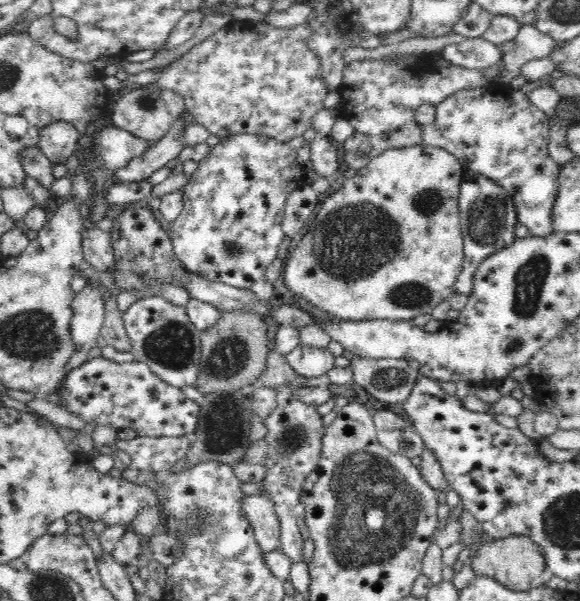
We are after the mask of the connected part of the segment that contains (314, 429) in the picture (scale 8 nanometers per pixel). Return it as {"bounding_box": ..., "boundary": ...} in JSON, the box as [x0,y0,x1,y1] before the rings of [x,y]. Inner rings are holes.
{"bounding_box":[244,384,325,562],"boundary":[[[284,384],[277,390],[276,408],[262,419],[265,433],[261,440],[249,446],[244,452],[244,459],[248,463],[255,463],[266,467],[266,478],[261,481],[261,494],[272,501],[274,511],[280,523],[280,550],[292,562],[306,562],[302,555],[304,540],[298,529],[298,516],[301,515],[300,492],[308,474],[315,470],[320,459],[320,450],[323,450],[323,437],[325,434],[322,416],[316,411],[314,405],[304,404],[295,399],[295,384]]]}

